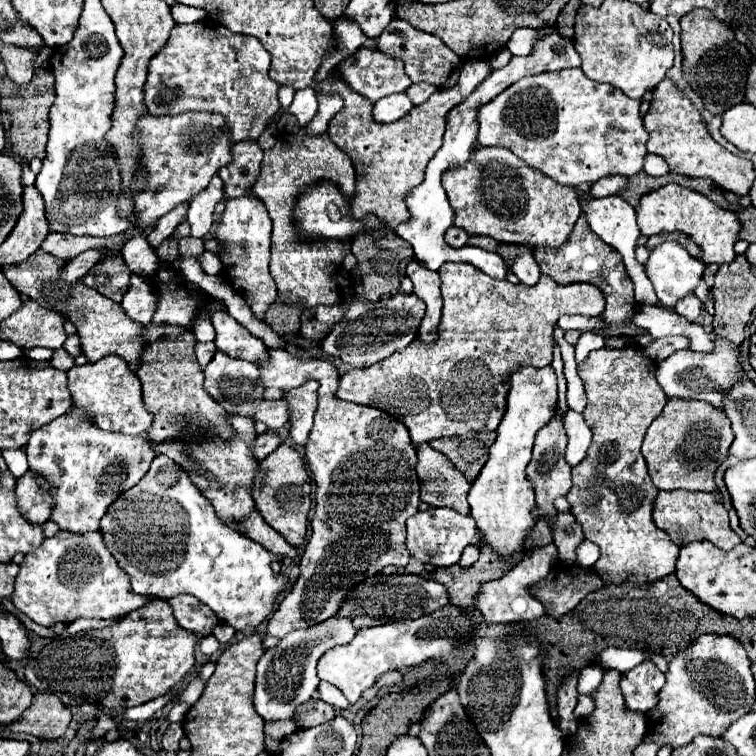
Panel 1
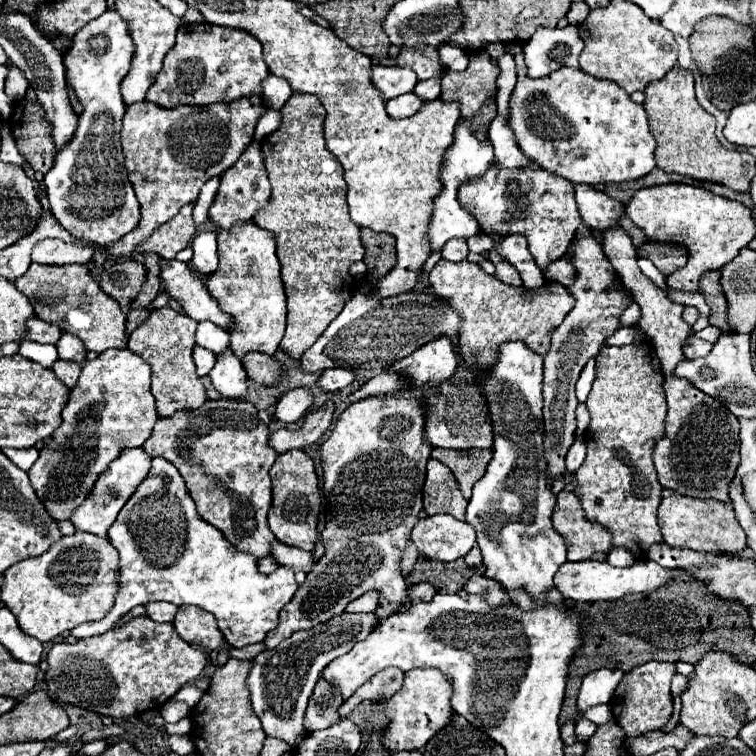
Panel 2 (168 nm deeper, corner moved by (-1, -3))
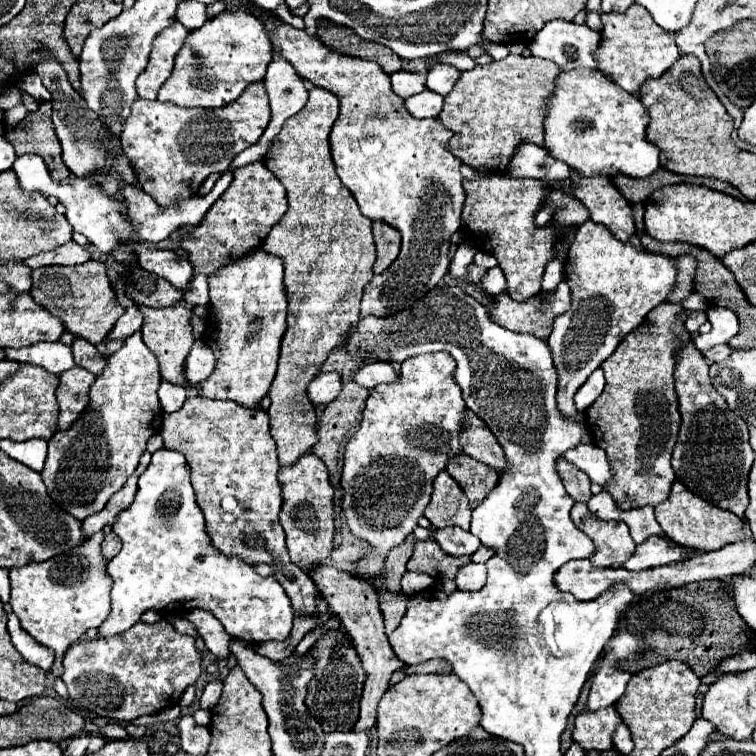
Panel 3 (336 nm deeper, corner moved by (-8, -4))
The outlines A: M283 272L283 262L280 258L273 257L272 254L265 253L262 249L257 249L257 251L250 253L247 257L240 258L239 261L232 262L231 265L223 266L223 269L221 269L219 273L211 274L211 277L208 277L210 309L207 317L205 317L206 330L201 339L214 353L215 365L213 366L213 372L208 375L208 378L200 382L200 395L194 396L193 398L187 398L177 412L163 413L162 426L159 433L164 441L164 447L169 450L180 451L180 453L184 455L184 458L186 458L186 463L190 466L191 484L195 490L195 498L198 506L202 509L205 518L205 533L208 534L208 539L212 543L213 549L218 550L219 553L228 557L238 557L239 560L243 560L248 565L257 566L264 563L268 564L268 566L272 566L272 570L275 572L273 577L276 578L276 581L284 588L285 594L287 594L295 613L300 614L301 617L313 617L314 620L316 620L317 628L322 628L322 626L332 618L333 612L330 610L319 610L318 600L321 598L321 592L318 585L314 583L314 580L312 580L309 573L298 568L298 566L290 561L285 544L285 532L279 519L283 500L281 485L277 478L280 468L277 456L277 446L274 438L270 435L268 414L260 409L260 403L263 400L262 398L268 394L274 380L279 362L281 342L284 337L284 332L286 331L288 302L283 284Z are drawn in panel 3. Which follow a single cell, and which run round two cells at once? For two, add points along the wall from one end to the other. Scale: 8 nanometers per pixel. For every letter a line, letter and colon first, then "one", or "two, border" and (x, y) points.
A: two, border (200, 395), (212, 399), (230, 399), (248, 408), (259, 409)

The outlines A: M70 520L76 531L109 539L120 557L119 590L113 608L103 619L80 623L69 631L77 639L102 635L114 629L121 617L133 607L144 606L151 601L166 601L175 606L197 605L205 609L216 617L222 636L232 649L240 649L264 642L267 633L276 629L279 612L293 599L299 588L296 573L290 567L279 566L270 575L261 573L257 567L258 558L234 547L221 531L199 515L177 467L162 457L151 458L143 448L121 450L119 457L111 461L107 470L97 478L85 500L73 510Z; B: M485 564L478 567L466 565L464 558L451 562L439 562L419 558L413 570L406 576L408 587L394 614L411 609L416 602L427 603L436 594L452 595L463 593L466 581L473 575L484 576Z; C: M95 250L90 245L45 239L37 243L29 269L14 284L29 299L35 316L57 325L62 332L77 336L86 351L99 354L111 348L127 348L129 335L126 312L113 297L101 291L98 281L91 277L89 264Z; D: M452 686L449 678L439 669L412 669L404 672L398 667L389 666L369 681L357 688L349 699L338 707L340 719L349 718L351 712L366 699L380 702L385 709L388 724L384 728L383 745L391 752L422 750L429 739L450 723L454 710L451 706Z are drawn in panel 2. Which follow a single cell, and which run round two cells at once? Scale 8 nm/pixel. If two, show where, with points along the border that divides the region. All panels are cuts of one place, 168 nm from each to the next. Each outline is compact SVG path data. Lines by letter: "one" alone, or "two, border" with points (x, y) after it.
A: two, border (152, 458), (148, 474), (120, 508), (113, 522), (108, 527), (106, 536)
B: two, border (408, 584), (427, 581), (436, 593)
C: two, border (32, 262), (57, 265), (70, 263), (88, 265)
D: two, border (405, 672), (399, 690), (382, 704)

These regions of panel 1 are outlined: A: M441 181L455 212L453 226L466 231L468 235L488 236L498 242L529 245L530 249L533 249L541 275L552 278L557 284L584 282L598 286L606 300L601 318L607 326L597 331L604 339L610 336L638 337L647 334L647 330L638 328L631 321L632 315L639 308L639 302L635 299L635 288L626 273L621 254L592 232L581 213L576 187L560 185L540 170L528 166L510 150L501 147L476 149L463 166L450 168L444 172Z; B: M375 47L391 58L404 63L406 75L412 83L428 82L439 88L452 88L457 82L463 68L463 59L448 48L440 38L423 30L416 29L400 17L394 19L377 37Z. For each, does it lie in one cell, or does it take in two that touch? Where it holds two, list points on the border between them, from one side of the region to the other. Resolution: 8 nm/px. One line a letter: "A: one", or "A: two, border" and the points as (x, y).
A: two, border (582, 214), (577, 218), (569, 236), (560, 245), (554, 248), (537, 246), (533, 249)
B: one

